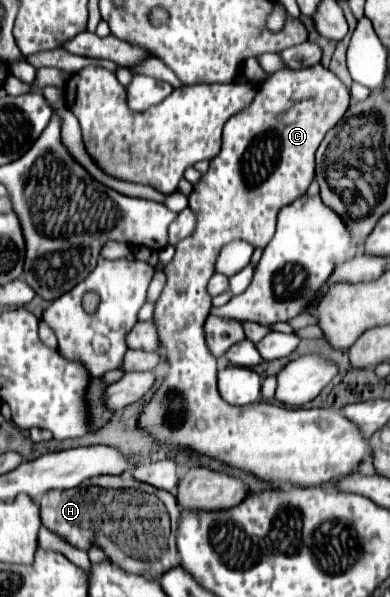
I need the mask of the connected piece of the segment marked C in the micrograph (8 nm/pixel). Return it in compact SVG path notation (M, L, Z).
M314 65L314 67L298 69L298 71L294 71L294 69L282 69L282 71L274 73L274 75L270 75L262 85L258 85L258 91L256 91L256 97L252 99L252 103L250 103L246 109L242 109L240 113L232 115L232 117L226 121L226 125L224 125L224 135L222 135L222 151L220 151L218 157L212 159L208 173L202 175L202 179L194 185L192 195L188 197L190 209L194 209L196 215L198 215L198 223L196 223L194 233L176 245L176 255L174 255L174 259L164 267L164 273L166 273L168 281L166 281L166 287L164 287L160 299L156 301L156 311L154 311L154 319L156 319L156 325L158 325L160 343L162 343L162 347L166 349L166 359L168 359L168 363L170 363L170 369L168 369L168 375L166 375L162 387L160 387L158 393L154 395L154 399L144 407L144 413L142 413L142 417L140 417L140 425L142 425L144 429L148 429L162 445L184 445L184 447L192 447L192 449L198 451L198 453L210 455L210 457L220 459L220 461L224 461L224 463L228 463L228 465L234 465L234 467L238 467L238 469L244 469L244 471L248 471L248 473L252 473L252 475L256 475L256 477L260 477L260 479L264 479L264 481L270 481L272 487L282 487L282 485L286 485L286 483L296 483L296 485L302 485L302 487L314 487L314 485L322 485L322 483L326 483L326 481L330 481L330 479L336 479L336 477L340 479L340 477L344 477L344 475L350 475L352 471L356 471L356 469L360 467L360 463L362 463L364 459L372 457L370 439L364 437L364 435L360 433L360 427L358 427L354 421L348 421L348 419L344 417L342 411L332 411L332 409L284 409L284 407L276 407L276 405L270 405L270 403L252 403L250 407L232 407L232 405L224 403L222 397L220 397L220 393L218 393L218 387L216 387L216 373L218 373L218 369L216 369L216 357L212 357L212 353L208 353L208 345L206 345L206 341L204 341L204 321L208 319L210 309L212 309L212 297L208 295L208 281L210 281L210 277L216 273L216 259L218 259L218 255L220 255L220 249L222 249L224 245L228 245L230 241L244 239L244 241L252 243L254 247L266 247L266 245L270 243L270 239L274 237L274 225L276 225L276 213L278 213L278 209L284 207L284 205L288 205L288 203L292 203L294 199L298 199L298 197L302 197L302 195L306 193L308 185L310 185L312 179L314 179L314 153L316 153L320 141L324 139L326 131L328 131L330 127L334 127L334 125L340 121L340 117L344 115L344 111L348 109L348 105L350 105L348 87L346 87L330 69L326 69L326 67L322 67L322 65Z

